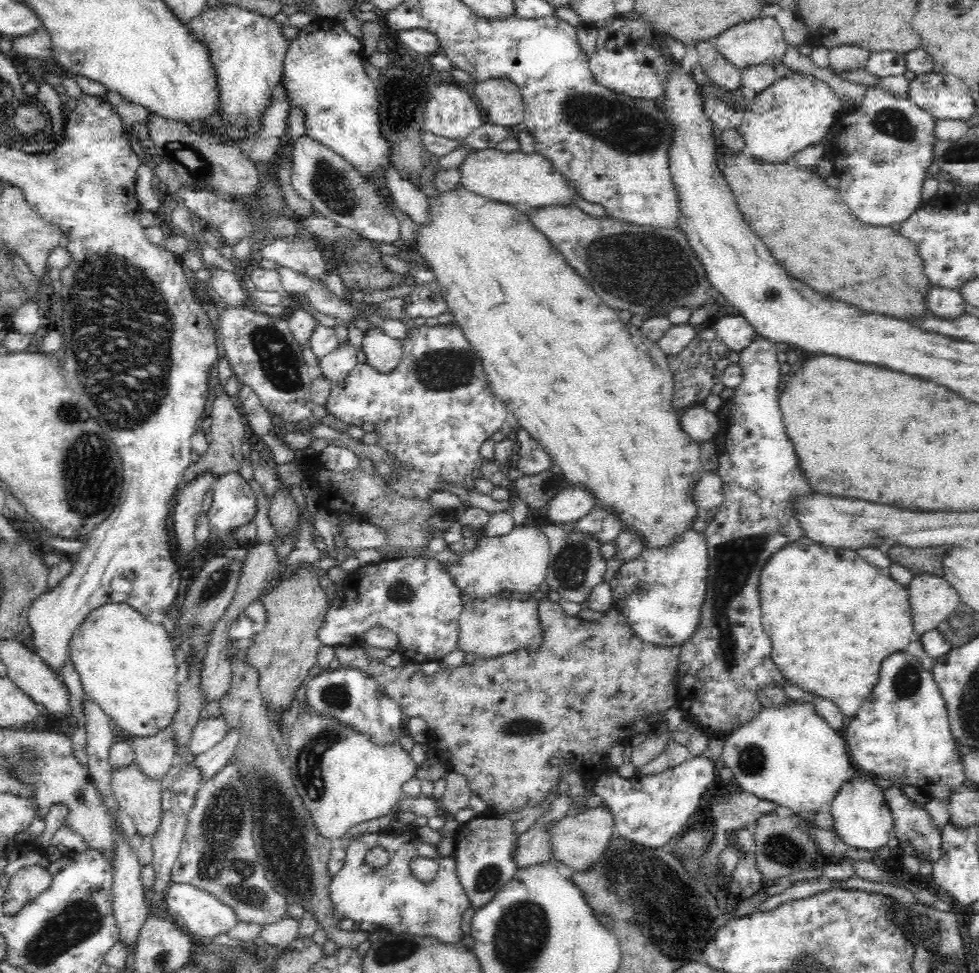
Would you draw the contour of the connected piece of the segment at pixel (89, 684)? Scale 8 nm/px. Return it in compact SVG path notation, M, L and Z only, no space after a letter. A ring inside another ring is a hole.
M120 602L90 611L71 636L68 656L78 671L83 693L102 707L115 727L148 738L168 728L178 710L177 651L162 624L153 624Z

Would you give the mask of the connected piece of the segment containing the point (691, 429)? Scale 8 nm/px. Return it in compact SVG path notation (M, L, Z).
M703 405L686 407L678 413L682 430L697 443L714 441L720 428L716 413L710 412Z

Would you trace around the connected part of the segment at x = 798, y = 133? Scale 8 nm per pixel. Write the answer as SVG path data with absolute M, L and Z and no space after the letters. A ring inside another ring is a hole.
M792 73L778 78L772 86L758 93L750 110L735 121L737 133L745 143L745 152L762 164L792 162L795 154L820 143L832 127L842 105L834 90L813 75Z

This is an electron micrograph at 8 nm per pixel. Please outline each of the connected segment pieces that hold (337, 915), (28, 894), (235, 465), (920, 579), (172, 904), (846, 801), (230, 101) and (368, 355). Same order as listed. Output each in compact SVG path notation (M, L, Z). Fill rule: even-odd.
M416 830L402 832L402 834L377 833L357 836L352 842L345 842L345 862L343 868L331 878L329 884L329 904L331 916L335 920L354 920L355 929L372 935L378 930L386 930L390 934L410 934L421 938L434 939L442 944L458 944L464 937L462 931L462 914L470 908L470 899L459 880L459 867L456 857L440 856L435 846L420 840ZM380 847L388 853L388 864L382 868L375 868L367 862L366 854L371 849ZM432 857L439 862L439 870L432 882L421 882L412 875L410 864L415 858Z
M38 864L18 870L11 876L3 896L4 914L16 916L26 904L36 900L50 886L52 880L52 874Z
M213 377L213 392L209 402L208 412L212 417L211 428L208 433L210 439L208 450L196 463L190 463L190 466L183 475L183 480L187 483L196 480L201 475L212 473L219 477L228 472L239 472L244 466L243 452L241 446L244 443L244 425L242 425L242 415L237 405L237 400L230 398L218 383L218 379Z
M924 573L913 576L907 585L911 617L914 625L913 638L920 638L925 632L936 629L962 602L960 593L944 577Z
M174 883L168 888L168 892L164 895L161 903L168 917L172 918L175 923L180 923L180 925L184 926L186 932L190 932L190 936L193 938L197 936L211 940L216 937L218 940L223 939L229 944L234 944L234 939L226 938L226 935L237 923L236 917L229 906L220 902L209 892L192 885Z
M859 775L846 781L834 795L829 812L834 819L833 832L848 848L873 852L887 846L890 832L894 831L894 820L891 811L884 803L880 787L866 777Z
M220 3L218 4L218 6L214 6L214 8L212 7L208 7L206 6L205 9L198 14L198 16L195 16L194 18L192 18L192 20L190 22L188 22L188 29L190 29L190 33L192 34L196 34L198 36L200 36L200 39L202 39L202 41L204 41L204 43L206 43L206 45L208 45L208 49L210 49L210 57L212 57L212 63L214 63L214 67L216 67L216 73L218 73L218 87L220 87L220 93L222 93L222 111L224 111L224 119L225 122L229 122L229 124L231 124L231 126L233 126L233 130L244 130L244 128L246 128L246 124L252 124L252 122L254 122L254 120L256 120L256 117L259 117L261 115L261 112L265 109L265 104L267 103L267 98L269 97L269 90L278 82L280 81L281 75L284 72L284 58L286 58L286 54L288 54L288 48L290 48L290 39L286 38L286 36L284 36L284 25L288 25L288 23L286 24L280 24L280 22L276 22L276 20L274 20L274 18L270 15L263 15L262 13L258 13L258 11L253 11L253 10L248 10L246 9L246 7L241 7L238 6L236 4L232 4L232 3Z
M375 328L367 330L362 338L362 353L368 366L376 373L392 374L403 358L401 341L386 336L385 329Z

